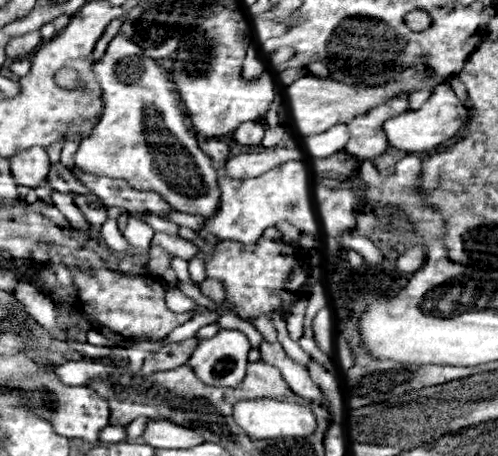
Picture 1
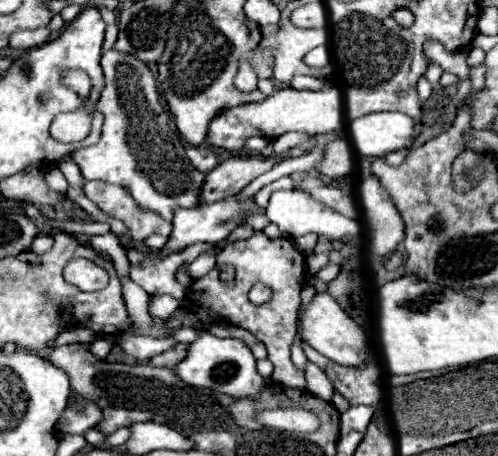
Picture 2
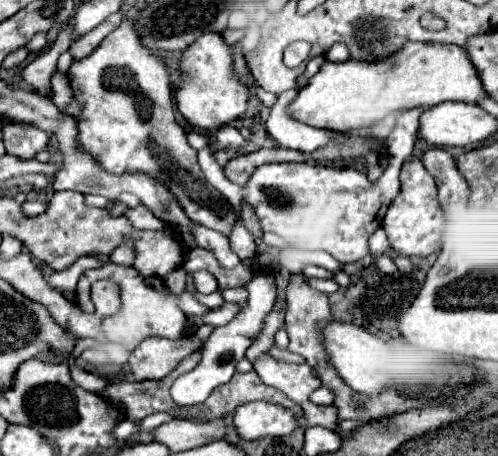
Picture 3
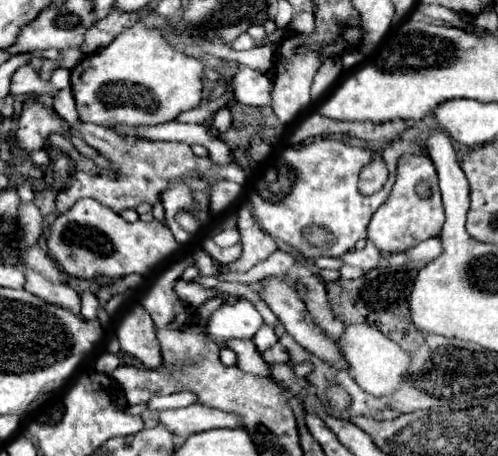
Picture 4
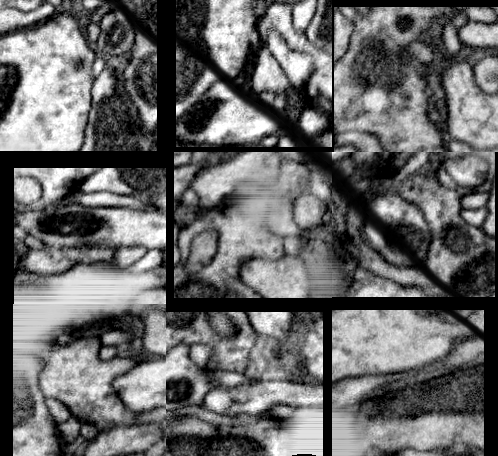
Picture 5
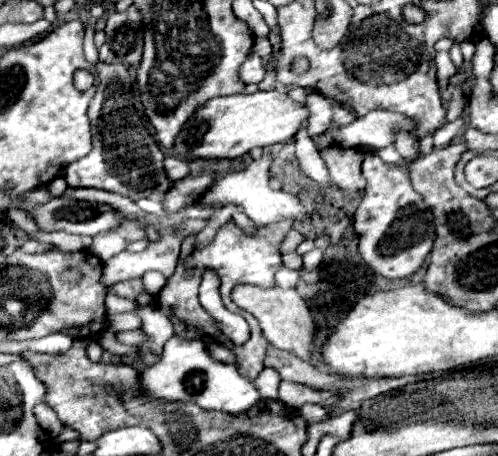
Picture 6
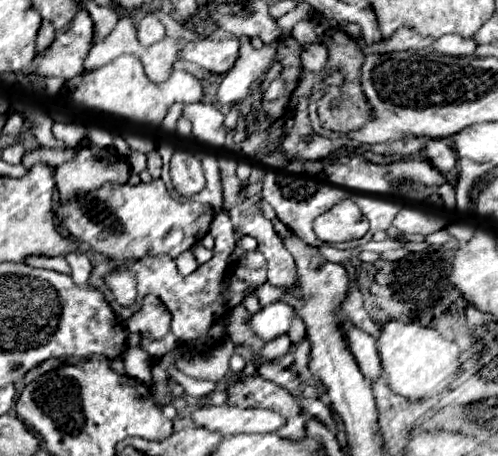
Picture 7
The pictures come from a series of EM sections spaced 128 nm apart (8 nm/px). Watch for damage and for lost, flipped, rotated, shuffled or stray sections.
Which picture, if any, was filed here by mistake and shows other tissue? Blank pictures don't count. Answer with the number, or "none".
none

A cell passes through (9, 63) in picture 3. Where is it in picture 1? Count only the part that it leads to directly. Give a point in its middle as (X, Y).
(20, 46)

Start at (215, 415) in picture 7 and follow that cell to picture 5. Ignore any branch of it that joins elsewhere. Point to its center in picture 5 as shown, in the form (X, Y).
(122, 441)

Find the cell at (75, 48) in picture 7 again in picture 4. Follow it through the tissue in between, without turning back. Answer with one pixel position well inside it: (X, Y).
(65, 27)

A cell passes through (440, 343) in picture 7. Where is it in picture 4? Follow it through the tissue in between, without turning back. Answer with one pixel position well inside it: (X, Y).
(380, 366)

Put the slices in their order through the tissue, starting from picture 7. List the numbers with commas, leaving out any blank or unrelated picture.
7, 4, 3, 1, 2, 6, 5

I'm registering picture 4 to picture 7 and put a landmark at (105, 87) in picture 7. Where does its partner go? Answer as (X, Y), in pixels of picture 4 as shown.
(124, 64)

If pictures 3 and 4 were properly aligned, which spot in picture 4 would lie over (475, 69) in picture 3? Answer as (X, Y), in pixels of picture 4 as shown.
(466, 61)

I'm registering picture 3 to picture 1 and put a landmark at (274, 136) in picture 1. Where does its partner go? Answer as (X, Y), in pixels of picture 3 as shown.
(255, 140)

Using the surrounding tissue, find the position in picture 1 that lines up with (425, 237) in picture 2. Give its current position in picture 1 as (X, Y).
(441, 236)

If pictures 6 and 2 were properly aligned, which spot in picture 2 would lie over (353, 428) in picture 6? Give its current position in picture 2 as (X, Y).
(375, 425)

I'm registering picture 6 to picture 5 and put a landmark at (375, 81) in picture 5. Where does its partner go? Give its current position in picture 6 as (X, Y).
(379, 66)

